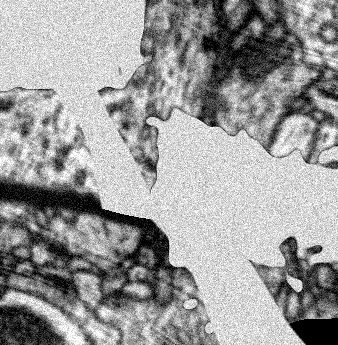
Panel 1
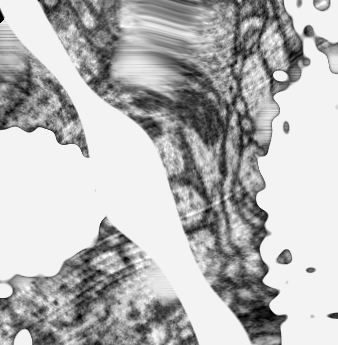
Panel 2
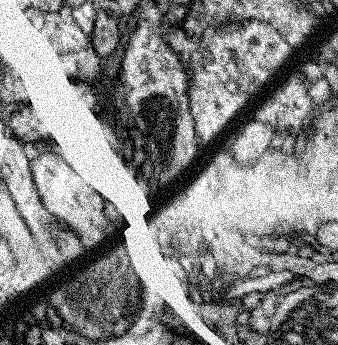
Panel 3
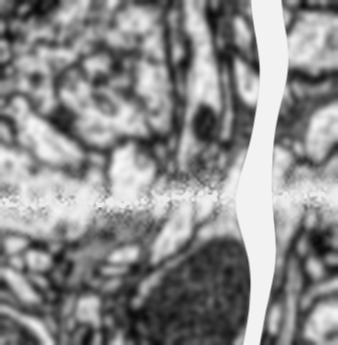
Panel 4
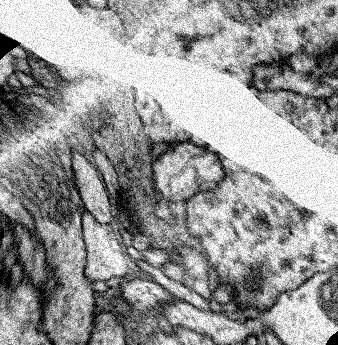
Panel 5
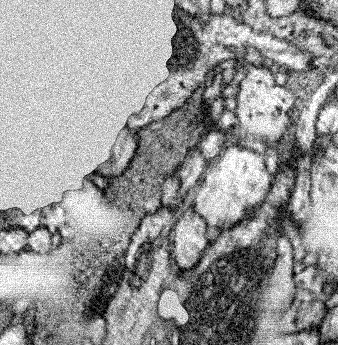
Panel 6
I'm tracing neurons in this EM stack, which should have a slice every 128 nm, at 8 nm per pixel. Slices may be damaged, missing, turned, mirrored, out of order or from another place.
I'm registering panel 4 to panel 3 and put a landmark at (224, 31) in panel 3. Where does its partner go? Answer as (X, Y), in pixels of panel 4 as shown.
(117, 35)

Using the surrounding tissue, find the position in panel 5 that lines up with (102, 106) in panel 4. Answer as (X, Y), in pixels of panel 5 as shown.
(238, 179)

